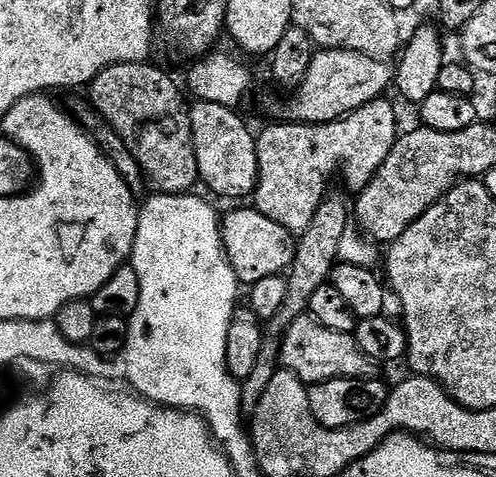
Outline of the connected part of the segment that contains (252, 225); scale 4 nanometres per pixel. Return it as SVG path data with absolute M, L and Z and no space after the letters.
M237 205L229 216L221 219L221 240L225 246L225 256L237 275L238 284L252 285L264 281L266 277L285 275L293 266L295 250L294 232L283 229L271 217L263 217L256 206Z

